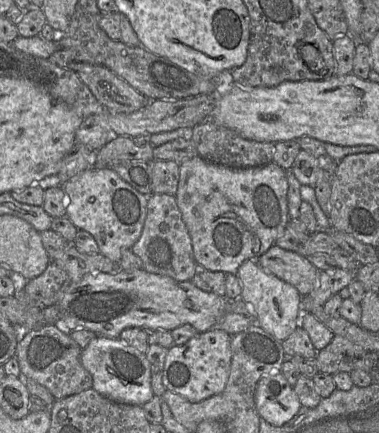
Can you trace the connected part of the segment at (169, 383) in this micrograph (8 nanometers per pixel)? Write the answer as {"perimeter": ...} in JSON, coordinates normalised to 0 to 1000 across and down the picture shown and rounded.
{"perimeter":[[[565,755],[522,769],[480,797],[449,801],[427,852],[427,882],[438,901],[504,928],[528,928],[583,908],[609,855],[609,778],[596,764]]]}

